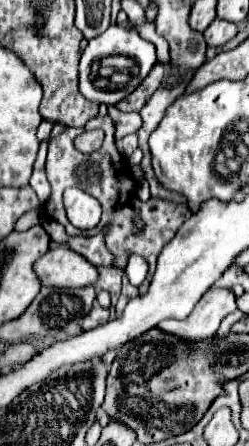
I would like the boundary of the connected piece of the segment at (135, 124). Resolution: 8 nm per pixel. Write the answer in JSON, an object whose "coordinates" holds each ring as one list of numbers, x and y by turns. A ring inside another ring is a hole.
{"coordinates":[[108,106,108,116,116,126,116,142,126,134,134,134,142,126,142,118,138,112,120,112,116,106]]}

